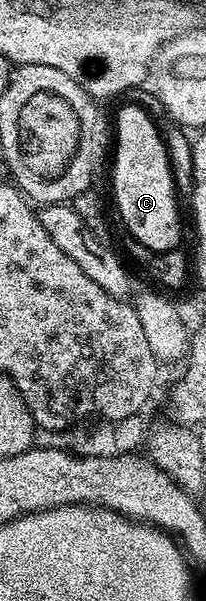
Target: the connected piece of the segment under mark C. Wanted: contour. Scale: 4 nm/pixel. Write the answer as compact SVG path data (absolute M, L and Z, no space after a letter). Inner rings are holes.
M129 102L123 103L124 106L118 112L118 141L113 141L112 152L114 148L114 204L118 207L118 212L122 215L122 220L126 223L126 228L131 232L133 239L137 243L142 244L148 250L153 252L167 252L173 248L179 247L183 242L182 240L182 220L178 217L178 203L180 203L179 197L176 195L176 189L174 186L174 179L170 173L170 163L168 162L168 154L166 153L166 147L164 142L160 138L160 134L156 130L156 126L152 122L152 118L148 118L148 114L139 108L137 104L132 104Z

